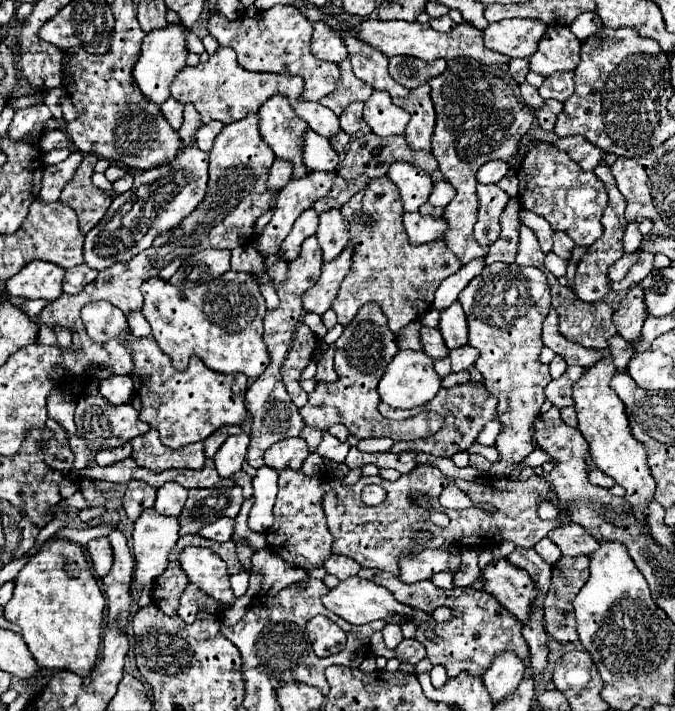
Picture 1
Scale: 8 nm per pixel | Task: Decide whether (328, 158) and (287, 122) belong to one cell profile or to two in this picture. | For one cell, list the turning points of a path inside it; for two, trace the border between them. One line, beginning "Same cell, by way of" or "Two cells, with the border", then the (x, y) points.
Two cells, with the border (309, 128), (308, 132), (305, 134), (304, 137), (303, 160), (304, 165), (306, 165), (306, 167), (309, 167), (311, 172)

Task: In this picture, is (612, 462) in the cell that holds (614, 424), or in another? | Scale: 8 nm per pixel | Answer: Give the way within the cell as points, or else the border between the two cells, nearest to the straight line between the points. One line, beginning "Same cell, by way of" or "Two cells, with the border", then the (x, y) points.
Same cell, by way of (613, 443)

